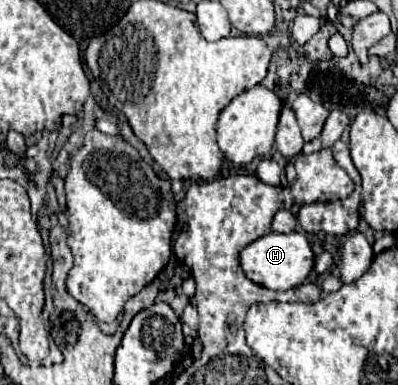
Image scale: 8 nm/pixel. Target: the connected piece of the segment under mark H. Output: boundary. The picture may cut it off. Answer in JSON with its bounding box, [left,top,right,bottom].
[240,233,314,291]

